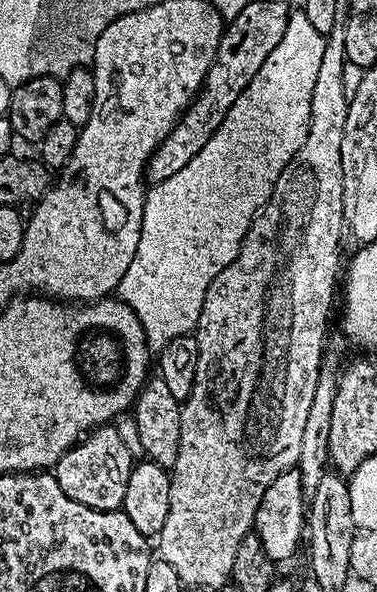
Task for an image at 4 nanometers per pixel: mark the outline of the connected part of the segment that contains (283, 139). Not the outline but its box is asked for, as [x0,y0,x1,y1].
[115,24,326,352]

